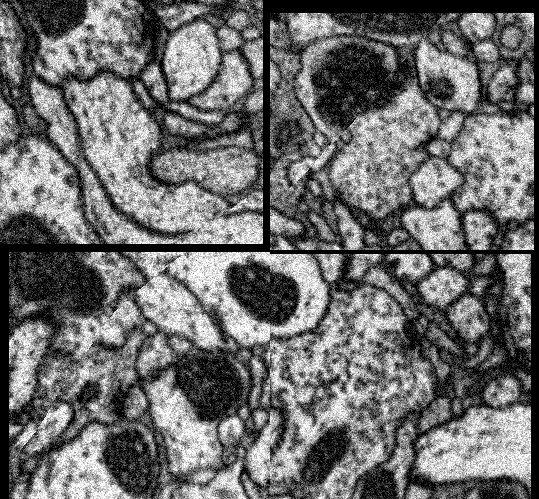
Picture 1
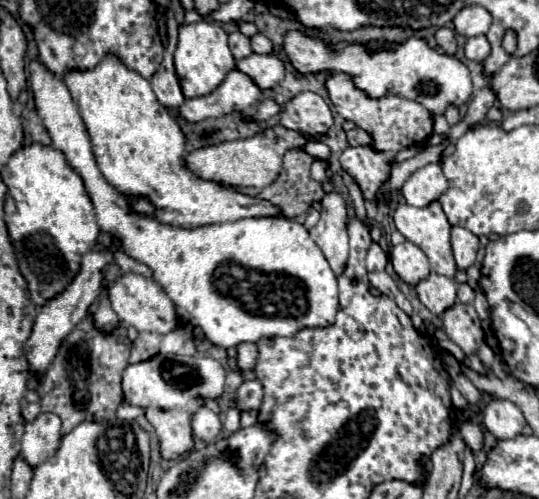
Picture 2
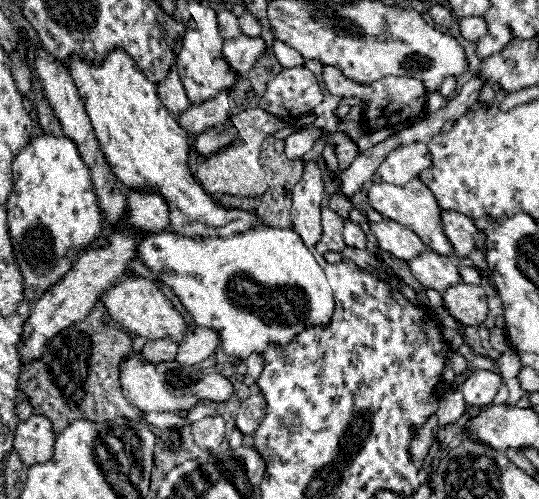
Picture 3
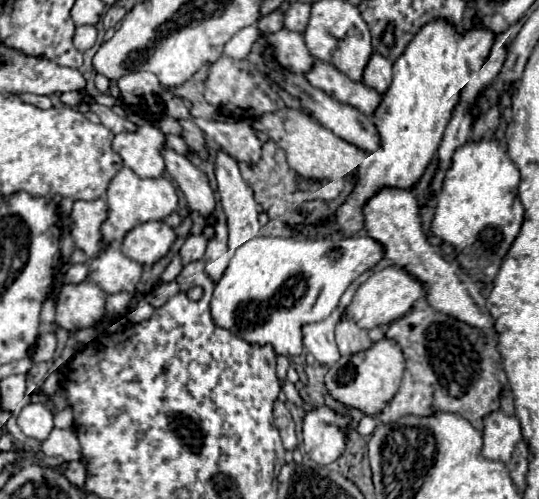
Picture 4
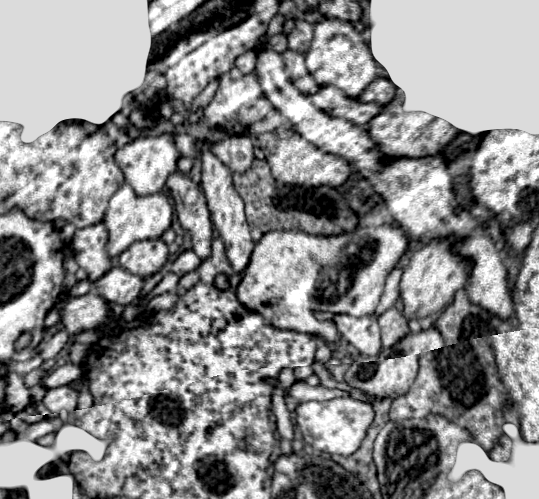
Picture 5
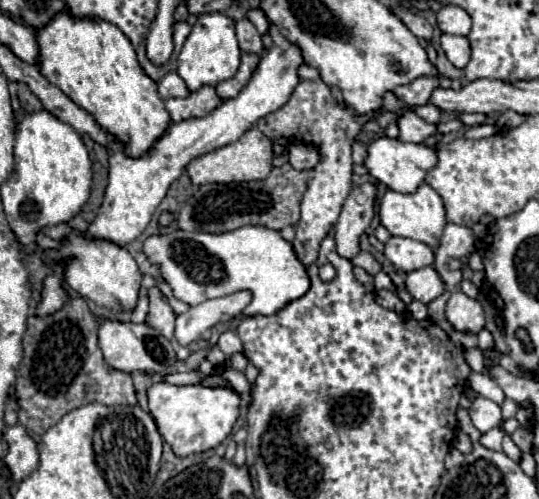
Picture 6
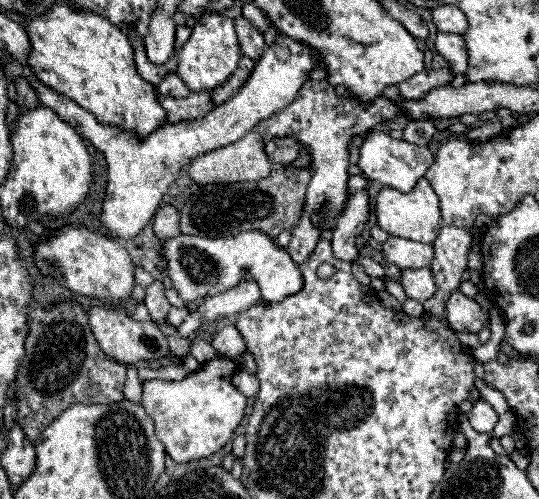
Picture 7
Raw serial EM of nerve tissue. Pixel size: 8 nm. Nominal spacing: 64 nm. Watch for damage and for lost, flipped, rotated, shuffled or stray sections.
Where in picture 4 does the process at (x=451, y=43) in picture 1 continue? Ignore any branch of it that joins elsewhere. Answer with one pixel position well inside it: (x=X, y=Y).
(x=111, y=18)

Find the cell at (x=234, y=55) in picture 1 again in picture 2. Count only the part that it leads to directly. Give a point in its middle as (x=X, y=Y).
(x=240, y=92)

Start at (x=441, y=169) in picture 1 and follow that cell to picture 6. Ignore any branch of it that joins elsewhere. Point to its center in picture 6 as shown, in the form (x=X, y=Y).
(x=401, y=166)

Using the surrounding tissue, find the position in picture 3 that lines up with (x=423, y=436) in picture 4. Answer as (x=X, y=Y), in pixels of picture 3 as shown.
(x=105, y=435)

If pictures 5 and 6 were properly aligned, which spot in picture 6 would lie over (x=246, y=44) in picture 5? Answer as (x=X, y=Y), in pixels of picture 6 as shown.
(x=300, y=53)

